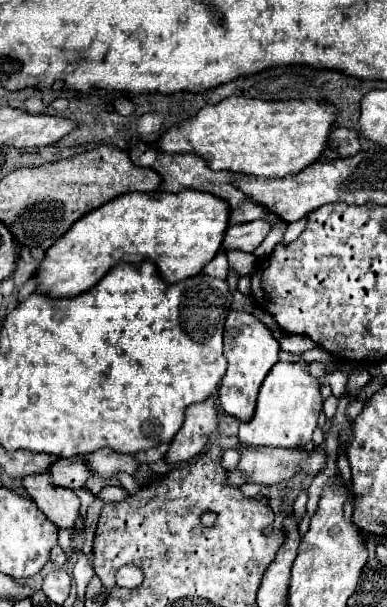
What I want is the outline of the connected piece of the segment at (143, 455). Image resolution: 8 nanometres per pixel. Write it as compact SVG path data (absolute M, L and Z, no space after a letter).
M160 444L160 446L154 446L154 448L148 448L144 452L138 452L136 458L138 462L146 462L146 464L152 464L156 460L160 460L164 454L168 452L168 444Z

